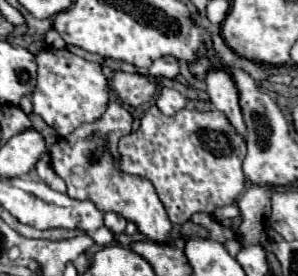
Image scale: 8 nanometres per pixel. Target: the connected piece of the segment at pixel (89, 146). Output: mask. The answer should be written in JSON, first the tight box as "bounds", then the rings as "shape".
{"bounds":[51,102,173,244],"shape":[[[111,102],[107,112],[97,122],[81,124],[75,132],[65,138],[59,138],[51,146],[51,166],[55,174],[65,180],[71,198],[91,200],[101,212],[115,212],[127,222],[137,224],[139,232],[147,240],[153,240],[155,244],[165,244],[171,238],[173,224],[165,208],[161,206],[153,184],[145,182],[145,178],[133,178],[131,174],[121,172],[117,166],[117,142],[121,136],[131,132],[131,122],[133,120],[127,108],[121,102]]]}

